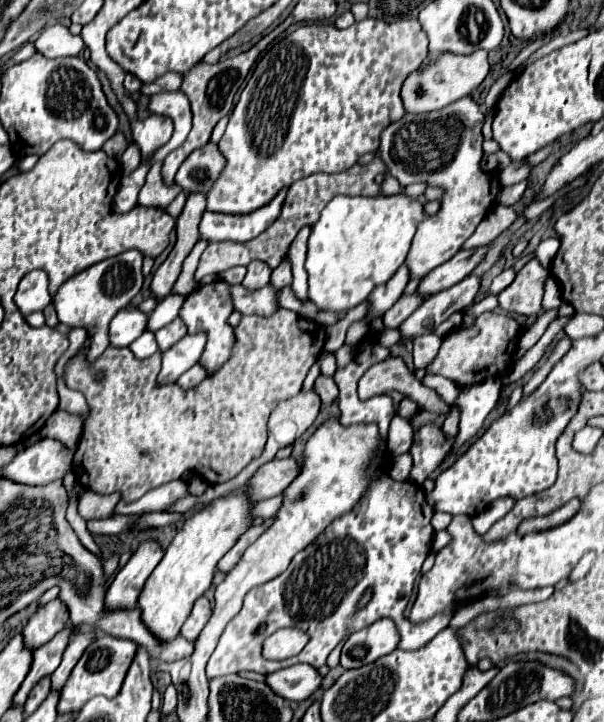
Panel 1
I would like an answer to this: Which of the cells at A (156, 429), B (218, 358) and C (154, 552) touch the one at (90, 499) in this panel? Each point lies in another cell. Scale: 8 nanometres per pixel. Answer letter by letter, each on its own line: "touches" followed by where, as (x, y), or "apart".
A: touches (103, 494)
B: apart
C: apart

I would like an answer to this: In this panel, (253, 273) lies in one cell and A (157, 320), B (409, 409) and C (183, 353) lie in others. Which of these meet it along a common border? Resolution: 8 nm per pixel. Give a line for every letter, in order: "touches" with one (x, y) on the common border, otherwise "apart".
A: apart
B: apart
C: apart

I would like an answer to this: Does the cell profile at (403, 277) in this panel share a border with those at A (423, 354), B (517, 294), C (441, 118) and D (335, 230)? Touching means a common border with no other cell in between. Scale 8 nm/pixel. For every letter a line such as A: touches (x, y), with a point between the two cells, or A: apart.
A: apart
B: apart
C: touches (410, 277)
D: touches (385, 282)

